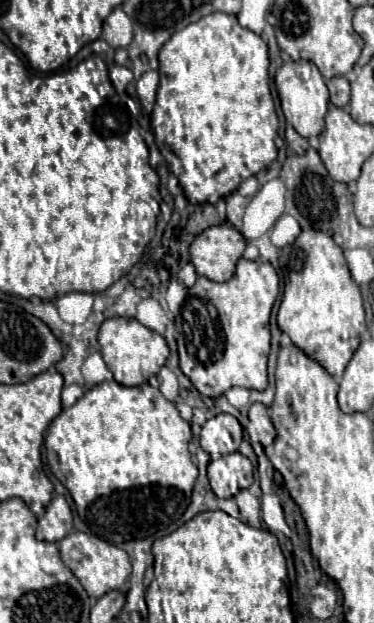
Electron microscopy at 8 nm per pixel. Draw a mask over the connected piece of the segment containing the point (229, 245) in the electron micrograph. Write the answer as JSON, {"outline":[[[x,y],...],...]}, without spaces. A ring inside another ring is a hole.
{"outline":[[[211,226],[191,244],[191,264],[197,274],[213,282],[225,282],[233,276],[237,260],[243,256],[245,238],[231,226]]]}

